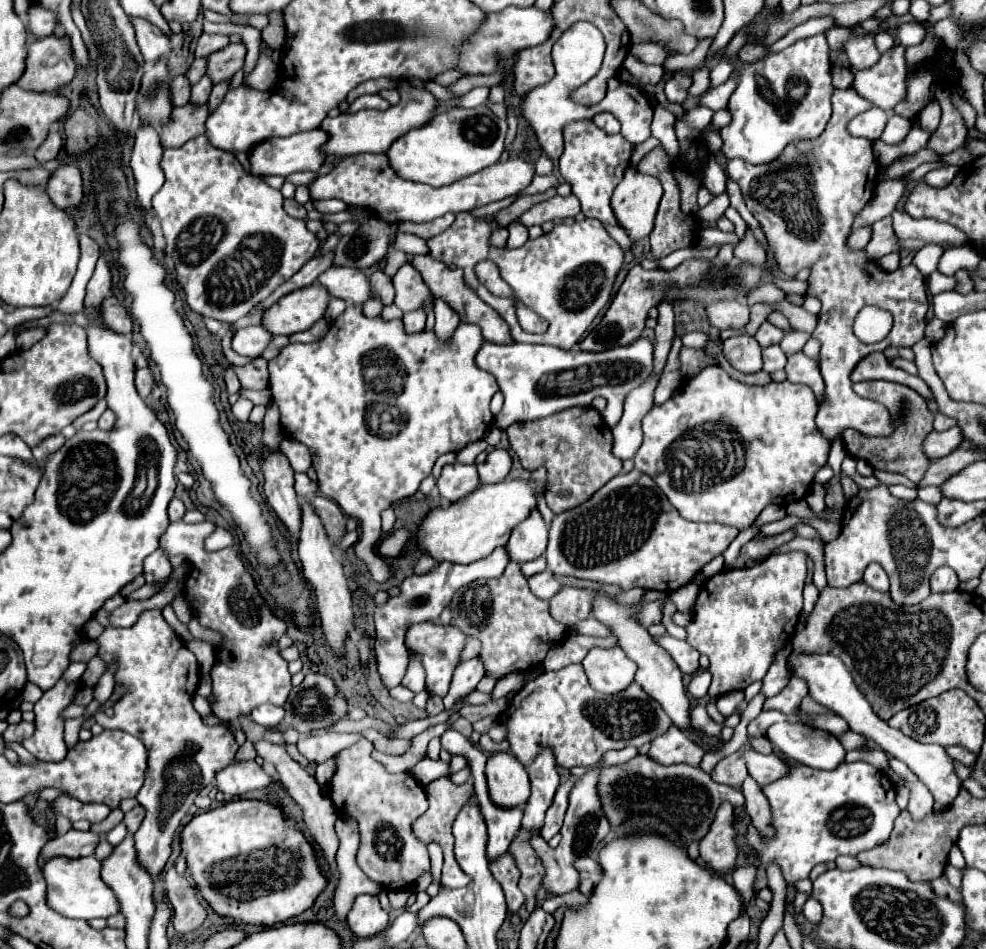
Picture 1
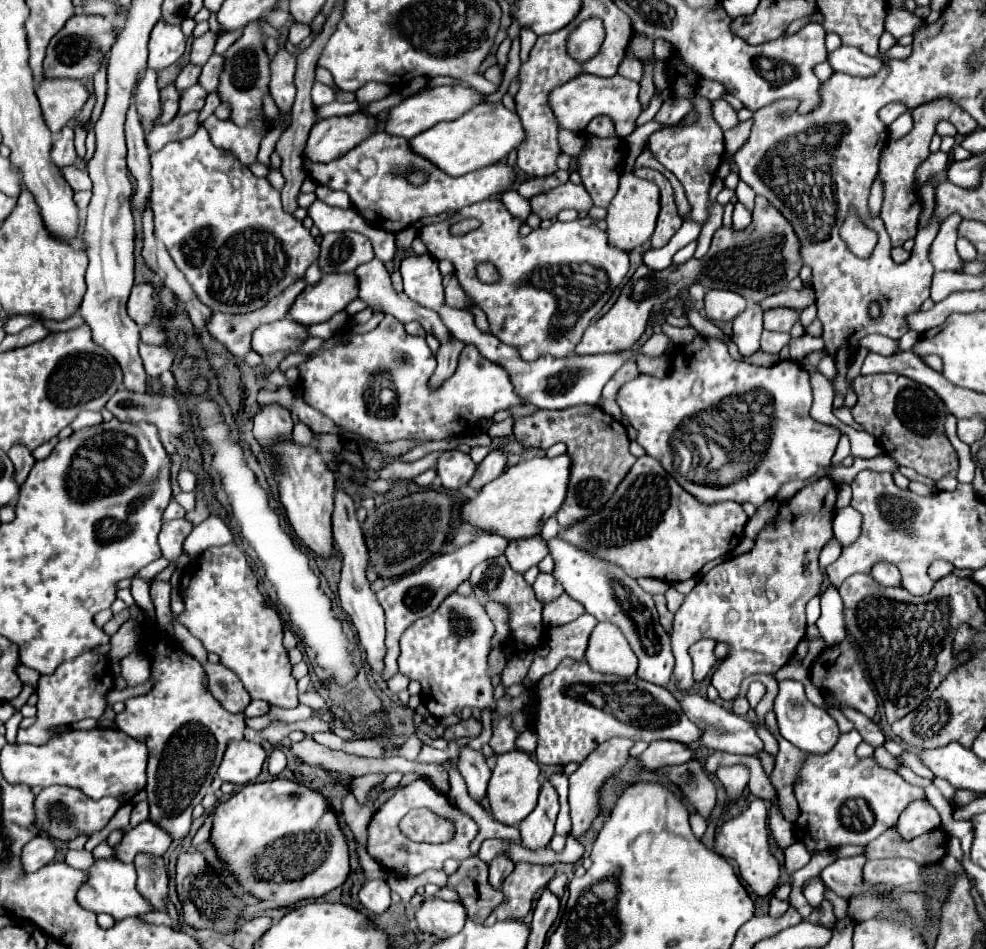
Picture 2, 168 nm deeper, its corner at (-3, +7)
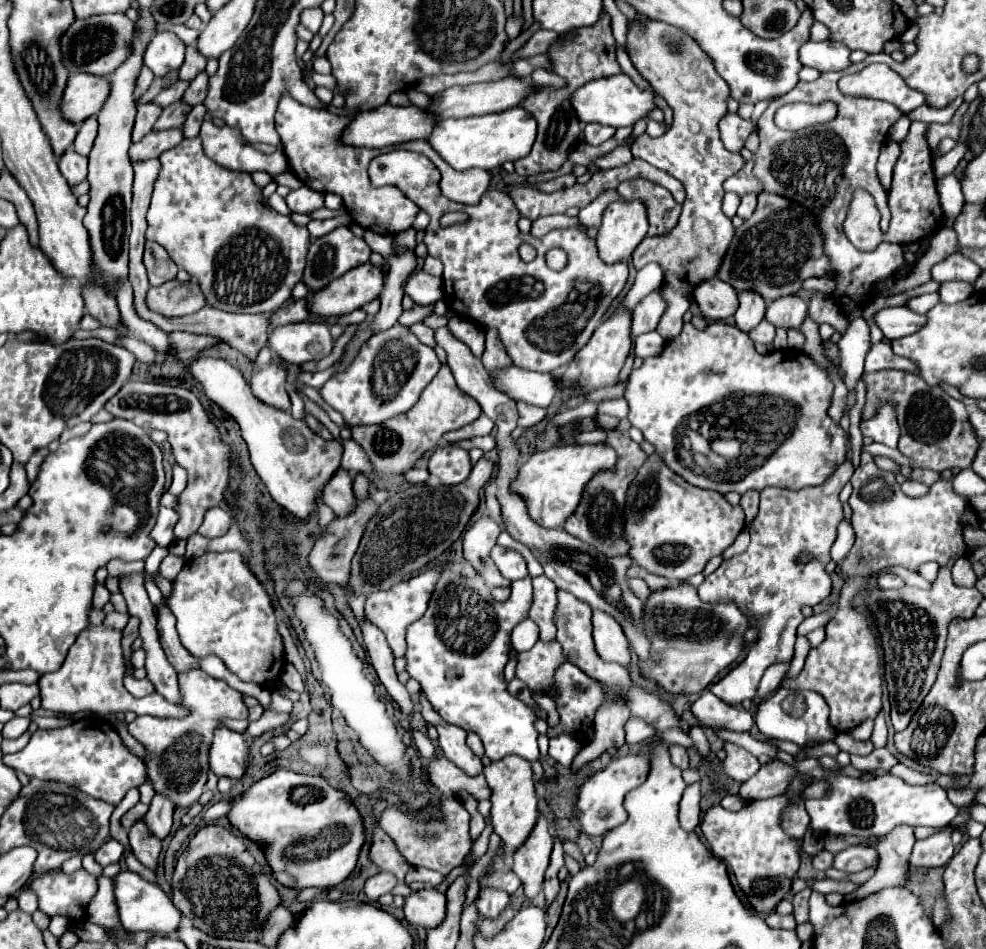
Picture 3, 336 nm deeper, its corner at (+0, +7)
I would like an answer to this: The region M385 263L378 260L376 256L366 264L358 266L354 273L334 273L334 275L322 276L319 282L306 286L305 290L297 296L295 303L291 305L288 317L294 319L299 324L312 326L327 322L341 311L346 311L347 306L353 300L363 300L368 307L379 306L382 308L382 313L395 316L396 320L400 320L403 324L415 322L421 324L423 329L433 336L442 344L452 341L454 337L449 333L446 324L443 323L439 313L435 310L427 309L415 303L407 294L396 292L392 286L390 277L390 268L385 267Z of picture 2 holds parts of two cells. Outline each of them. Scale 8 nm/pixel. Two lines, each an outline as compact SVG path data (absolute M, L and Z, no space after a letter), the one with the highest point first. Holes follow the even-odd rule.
M376 256L373 260L367 261L366 264L361 264L354 270L354 274L357 275L359 279L359 299L365 301L368 307L381 307L382 313L395 316L396 320L400 320L403 324L413 321L421 324L424 330L429 334L433 334L433 336L441 342L441 345L448 343L448 341L452 341L454 337L449 333L449 329L447 329L441 317L439 317L439 313L435 312L435 310L420 306L411 300L411 298L408 298L407 294L394 290L390 277L391 270L385 266L385 263L378 260Z
M334 273L334 275L322 276L319 282L306 286L305 290L297 296L295 303L291 305L288 317L305 326L320 324L329 321L334 314L346 311L350 302L358 299L359 279L354 273Z

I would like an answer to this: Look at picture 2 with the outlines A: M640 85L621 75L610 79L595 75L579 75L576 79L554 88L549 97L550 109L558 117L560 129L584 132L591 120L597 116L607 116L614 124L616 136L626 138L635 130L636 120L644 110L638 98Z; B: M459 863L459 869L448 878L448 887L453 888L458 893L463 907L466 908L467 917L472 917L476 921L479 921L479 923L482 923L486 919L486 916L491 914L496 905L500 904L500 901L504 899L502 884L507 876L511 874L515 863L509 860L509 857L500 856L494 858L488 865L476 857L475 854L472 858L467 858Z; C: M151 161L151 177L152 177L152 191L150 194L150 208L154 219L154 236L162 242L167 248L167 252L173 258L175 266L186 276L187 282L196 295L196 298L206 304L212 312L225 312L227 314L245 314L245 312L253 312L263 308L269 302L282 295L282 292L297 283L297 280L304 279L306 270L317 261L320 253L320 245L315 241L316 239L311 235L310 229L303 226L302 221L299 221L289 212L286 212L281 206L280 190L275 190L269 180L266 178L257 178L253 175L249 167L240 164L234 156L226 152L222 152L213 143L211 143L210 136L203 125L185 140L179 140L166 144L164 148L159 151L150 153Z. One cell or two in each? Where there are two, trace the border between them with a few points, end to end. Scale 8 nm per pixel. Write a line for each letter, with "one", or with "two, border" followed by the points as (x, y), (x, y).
A: one
B: two, border (488, 865), (487, 882), (494, 890), (501, 891)
C: one

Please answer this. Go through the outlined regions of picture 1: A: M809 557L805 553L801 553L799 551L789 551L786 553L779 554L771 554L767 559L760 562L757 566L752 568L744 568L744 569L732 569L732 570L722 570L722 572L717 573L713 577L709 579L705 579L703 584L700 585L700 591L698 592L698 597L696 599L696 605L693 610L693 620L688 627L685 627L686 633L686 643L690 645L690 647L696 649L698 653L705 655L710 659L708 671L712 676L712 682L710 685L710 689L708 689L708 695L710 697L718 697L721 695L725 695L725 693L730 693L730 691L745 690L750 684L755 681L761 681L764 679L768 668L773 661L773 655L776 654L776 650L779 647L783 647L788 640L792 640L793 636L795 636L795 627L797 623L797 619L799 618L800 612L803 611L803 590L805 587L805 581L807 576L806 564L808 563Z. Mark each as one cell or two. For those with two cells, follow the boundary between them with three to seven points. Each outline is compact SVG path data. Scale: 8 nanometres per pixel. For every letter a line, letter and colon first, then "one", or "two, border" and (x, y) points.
A: one

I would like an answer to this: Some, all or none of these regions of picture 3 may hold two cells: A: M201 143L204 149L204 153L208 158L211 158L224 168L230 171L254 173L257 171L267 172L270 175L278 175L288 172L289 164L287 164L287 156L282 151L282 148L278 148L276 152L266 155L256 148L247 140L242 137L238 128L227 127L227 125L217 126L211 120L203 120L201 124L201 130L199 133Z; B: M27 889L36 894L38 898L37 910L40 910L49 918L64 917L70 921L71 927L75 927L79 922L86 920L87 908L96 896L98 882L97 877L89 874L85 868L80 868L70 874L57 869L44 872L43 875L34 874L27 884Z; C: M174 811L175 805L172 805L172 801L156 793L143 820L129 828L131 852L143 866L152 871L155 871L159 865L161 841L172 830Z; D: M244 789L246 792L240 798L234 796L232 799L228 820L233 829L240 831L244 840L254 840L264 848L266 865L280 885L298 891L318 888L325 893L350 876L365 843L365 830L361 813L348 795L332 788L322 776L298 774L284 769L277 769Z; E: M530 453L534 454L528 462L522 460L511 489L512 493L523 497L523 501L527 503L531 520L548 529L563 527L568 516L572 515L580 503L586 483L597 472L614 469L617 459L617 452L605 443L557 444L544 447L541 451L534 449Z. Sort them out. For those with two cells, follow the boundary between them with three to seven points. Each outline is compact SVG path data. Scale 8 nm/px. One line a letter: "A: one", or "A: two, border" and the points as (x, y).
A: one
B: one
C: two, border (143, 820), (147, 830), (160, 841)
D: one
E: one

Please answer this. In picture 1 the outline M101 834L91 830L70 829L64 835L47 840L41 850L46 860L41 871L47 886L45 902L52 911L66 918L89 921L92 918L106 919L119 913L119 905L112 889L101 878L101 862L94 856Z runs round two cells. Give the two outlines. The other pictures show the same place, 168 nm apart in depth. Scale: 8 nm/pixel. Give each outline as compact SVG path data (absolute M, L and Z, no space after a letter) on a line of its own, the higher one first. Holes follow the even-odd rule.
M70 829L64 835L57 835L55 839L47 840L41 850L41 856L48 860L52 857L68 857L70 859L94 856L96 846L102 839L101 834L91 830L79 831Z
M58 856L46 860L41 871L47 886L45 902L48 907L63 917L87 922L97 917L107 920L119 913L112 889L101 878L101 867L101 862L95 856L76 859Z

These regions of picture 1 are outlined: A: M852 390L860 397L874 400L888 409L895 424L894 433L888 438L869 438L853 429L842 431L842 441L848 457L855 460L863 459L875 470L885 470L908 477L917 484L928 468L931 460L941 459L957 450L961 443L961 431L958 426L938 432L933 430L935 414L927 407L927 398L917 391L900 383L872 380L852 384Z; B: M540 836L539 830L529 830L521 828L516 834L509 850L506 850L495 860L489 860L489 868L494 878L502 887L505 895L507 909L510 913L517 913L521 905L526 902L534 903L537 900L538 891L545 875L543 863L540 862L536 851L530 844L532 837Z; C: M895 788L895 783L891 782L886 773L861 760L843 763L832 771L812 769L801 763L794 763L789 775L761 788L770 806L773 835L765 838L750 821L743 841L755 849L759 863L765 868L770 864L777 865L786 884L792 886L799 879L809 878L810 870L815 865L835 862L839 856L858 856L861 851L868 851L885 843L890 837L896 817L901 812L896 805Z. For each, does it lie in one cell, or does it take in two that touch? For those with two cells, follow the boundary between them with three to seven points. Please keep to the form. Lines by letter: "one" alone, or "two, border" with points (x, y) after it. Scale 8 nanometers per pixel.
A: two, border (932, 430), (923, 438), (920, 444), (923, 454), (930, 460)
B: two, border (509, 849), (520, 873), (517, 886), (525, 901)
C: one

